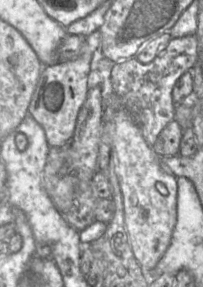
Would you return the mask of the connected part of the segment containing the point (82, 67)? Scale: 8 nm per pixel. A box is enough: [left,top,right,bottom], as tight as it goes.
[28,30,101,147]

